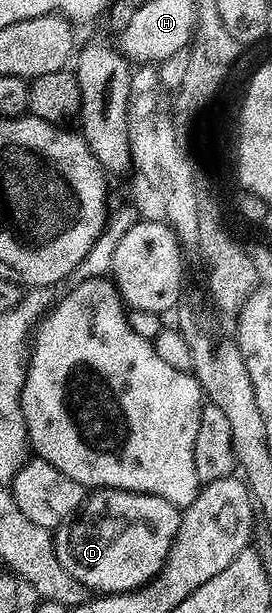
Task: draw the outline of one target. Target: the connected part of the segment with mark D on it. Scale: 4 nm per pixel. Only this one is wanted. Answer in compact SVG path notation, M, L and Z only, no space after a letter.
M97 488L86 497L74 526L56 531L53 547L59 564L90 592L101 596L124 594L140 590L165 567L181 516L178 507L159 496Z

